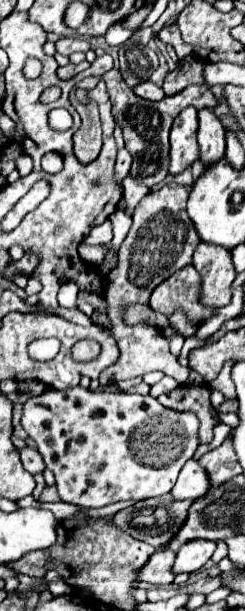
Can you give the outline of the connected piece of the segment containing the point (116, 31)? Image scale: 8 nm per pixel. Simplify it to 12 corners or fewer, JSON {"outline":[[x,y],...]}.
{"outline":[[114,24],[104,34],[110,46],[120,46],[134,30]]}

